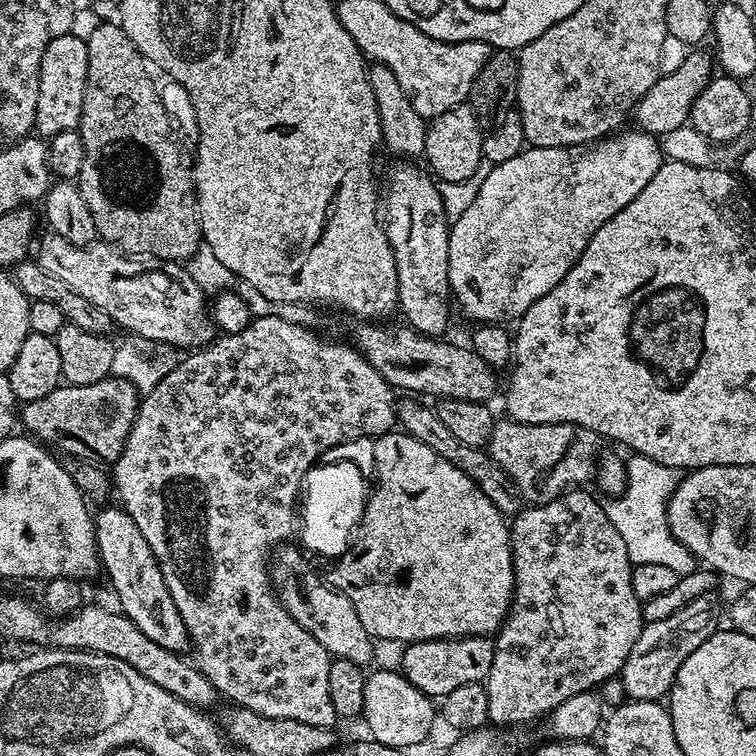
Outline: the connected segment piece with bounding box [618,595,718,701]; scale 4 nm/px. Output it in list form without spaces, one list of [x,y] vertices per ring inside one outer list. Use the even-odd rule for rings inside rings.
[[[711,595],[699,596],[694,598],[694,602],[686,602],[682,610],[674,610],[670,618],[645,623],[638,634],[638,642],[634,642],[634,650],[630,650],[618,673],[628,700],[659,701],[671,693],[682,662],[686,662],[686,658],[690,658],[690,654],[694,654],[694,650],[698,650],[698,646],[717,631],[716,604],[712,599]]]

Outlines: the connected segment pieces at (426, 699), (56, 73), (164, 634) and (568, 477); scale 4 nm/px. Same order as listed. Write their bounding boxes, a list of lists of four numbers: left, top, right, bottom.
[[362,668,438,750],[35,34,88,138],[94,507,189,653],[486,418,601,504]]

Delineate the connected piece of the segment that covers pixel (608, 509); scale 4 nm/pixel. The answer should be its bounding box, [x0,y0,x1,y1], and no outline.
[604,454,697,572]

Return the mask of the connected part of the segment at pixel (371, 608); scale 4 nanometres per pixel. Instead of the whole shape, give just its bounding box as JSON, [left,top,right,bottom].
[326,430,516,641]

